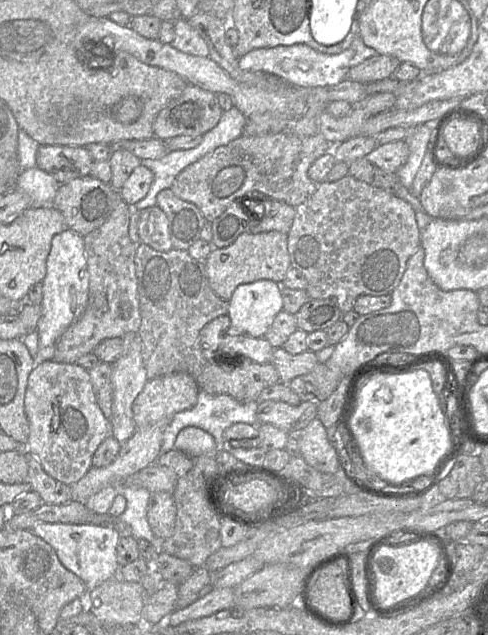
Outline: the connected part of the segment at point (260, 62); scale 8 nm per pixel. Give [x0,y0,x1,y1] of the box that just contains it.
[238,36,378,89]

